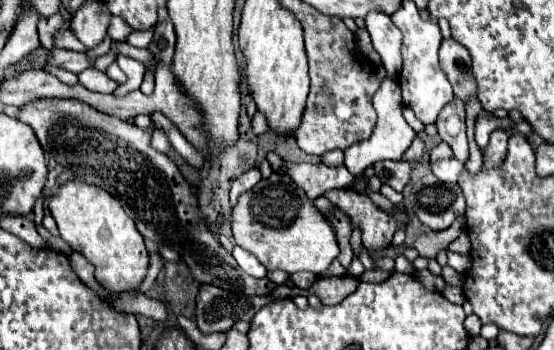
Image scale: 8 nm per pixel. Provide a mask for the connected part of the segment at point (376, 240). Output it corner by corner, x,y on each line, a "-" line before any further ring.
350,187
332,189
326,193
326,197
332,201
332,205
350,215
354,227
362,229
362,243
368,251
380,251
388,247
398,225
406,225
404,207
400,207
396,215
388,215
382,209
378,209
368,195
360,195

